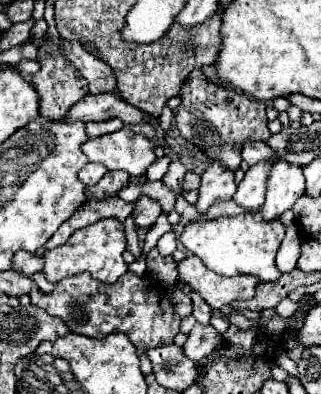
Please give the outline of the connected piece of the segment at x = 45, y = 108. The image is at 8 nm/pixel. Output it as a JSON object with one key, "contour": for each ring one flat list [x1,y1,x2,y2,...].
{"contour":[[40,45,36,61,40,63,40,71,36,75,30,75,28,81,32,81,38,93,40,117,48,121,64,121,68,109,88,95,88,83,84,81,84,77,80,77,80,73,76,73,76,69,72,69,72,63,60,53,60,49,56,49,56,45]]}

